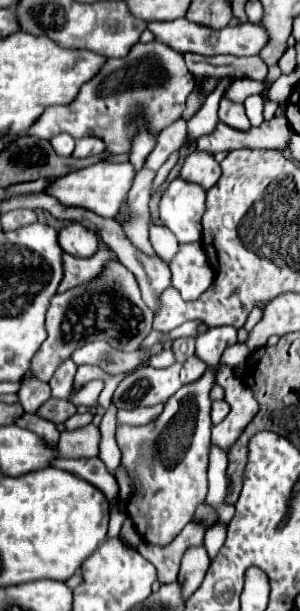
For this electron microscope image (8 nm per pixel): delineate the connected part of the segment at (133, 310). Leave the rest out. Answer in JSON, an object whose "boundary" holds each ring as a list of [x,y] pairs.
{"boundary":[[[111,262],[93,282],[81,284],[63,294],[55,294],[47,310],[45,328],[47,340],[31,360],[31,370],[41,382],[49,382],[61,362],[71,358],[71,354],[89,342],[89,338],[103,336],[103,340],[121,352],[139,350],[141,342],[151,332],[151,310],[141,300],[135,276],[119,262]]]}

